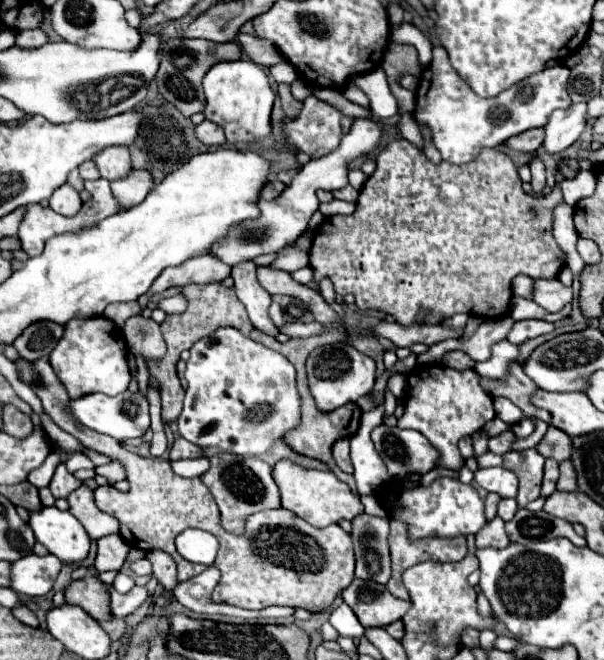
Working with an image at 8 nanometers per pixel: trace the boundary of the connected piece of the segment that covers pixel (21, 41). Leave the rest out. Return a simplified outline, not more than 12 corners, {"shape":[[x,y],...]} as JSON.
{"shape":[[42,29],[22,31],[16,37],[20,47],[42,47],[48,35]]}

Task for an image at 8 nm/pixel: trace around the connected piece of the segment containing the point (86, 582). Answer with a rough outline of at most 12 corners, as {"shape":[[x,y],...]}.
{"shape":[[98,577],[72,581],[66,603],[96,621],[110,619],[110,595]]}

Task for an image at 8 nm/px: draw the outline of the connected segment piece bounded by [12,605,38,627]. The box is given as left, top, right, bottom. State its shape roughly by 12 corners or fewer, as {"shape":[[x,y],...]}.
{"shape":[[26,605],[12,609],[28,627],[38,627],[38,619]]}

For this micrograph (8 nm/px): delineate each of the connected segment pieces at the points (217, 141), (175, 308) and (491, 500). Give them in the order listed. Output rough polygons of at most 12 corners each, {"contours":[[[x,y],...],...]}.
{"contours":[[[212,121],[196,125],[196,137],[208,147],[226,143],[222,129]],[[174,295],[158,301],[158,309],[166,315],[182,313],[186,299]],[[488,493],[484,501],[486,519],[496,517],[496,505],[500,497],[496,493]]]}

